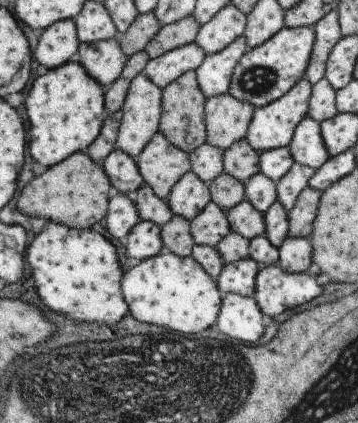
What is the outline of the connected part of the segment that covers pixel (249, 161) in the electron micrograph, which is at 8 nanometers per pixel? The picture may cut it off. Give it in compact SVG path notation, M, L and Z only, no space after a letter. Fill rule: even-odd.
M244 138L239 139L223 151L222 172L244 183L259 172L259 155Z

